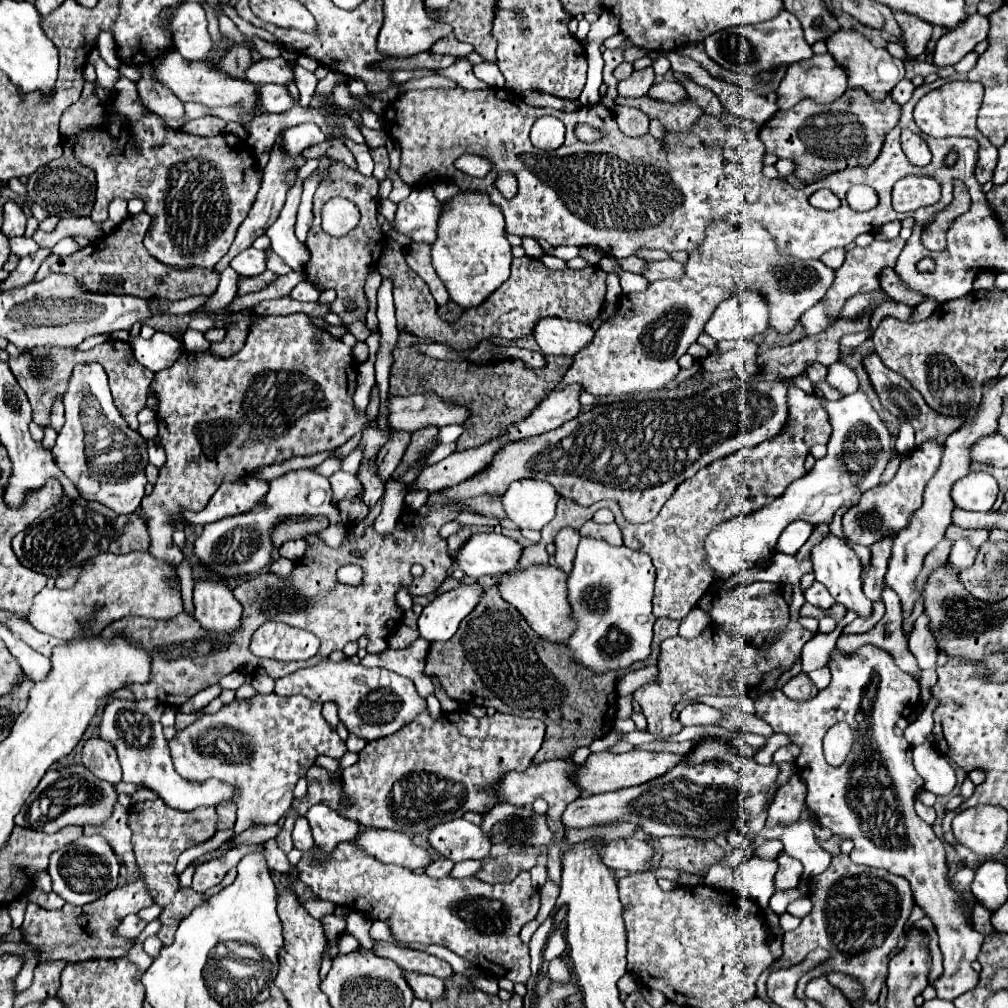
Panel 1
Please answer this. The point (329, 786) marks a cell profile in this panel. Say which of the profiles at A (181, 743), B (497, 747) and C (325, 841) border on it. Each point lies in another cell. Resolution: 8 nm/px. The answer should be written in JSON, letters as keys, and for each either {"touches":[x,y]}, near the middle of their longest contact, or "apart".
{"A":{"touches":[308,769]},"B":{"touches":[345,793]},"C":{"touches":[324,805]}}

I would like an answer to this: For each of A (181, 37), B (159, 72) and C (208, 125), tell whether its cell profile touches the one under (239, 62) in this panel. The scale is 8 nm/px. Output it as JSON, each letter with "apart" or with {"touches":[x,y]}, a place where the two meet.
{"A":{"touches":[225,55]},"B":{"touches":[229,74]},"C":"apart"}

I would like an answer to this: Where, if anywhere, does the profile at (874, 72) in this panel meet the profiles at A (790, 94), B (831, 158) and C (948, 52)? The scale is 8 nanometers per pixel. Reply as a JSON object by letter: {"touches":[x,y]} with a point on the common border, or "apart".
{"A":{"touches":[839,68]},"B":{"touches":[867,94]},"C":"apart"}

